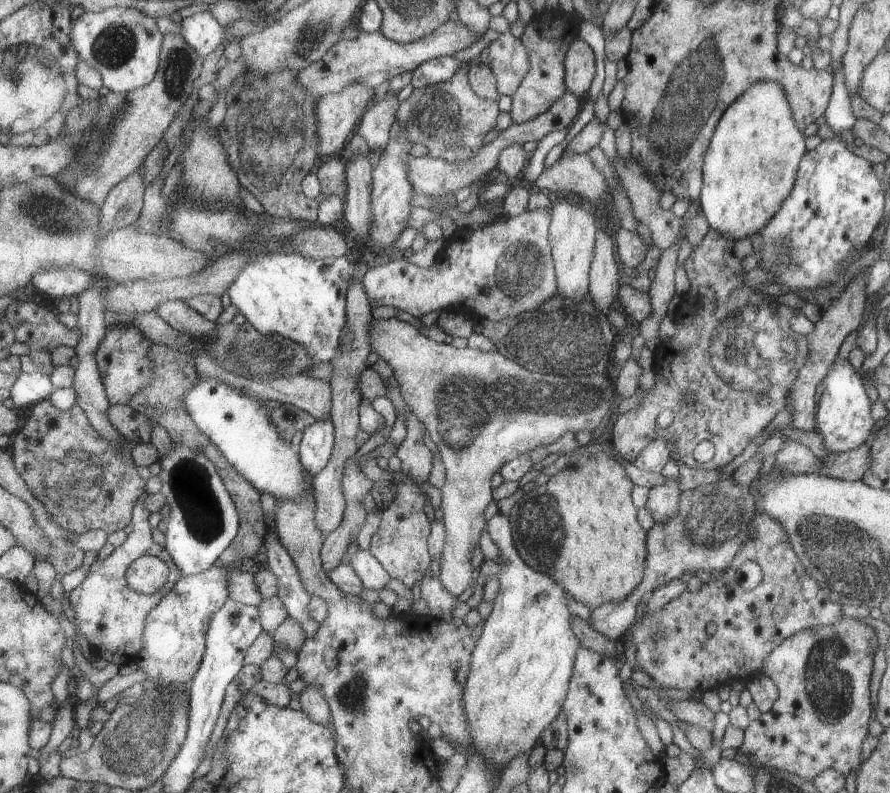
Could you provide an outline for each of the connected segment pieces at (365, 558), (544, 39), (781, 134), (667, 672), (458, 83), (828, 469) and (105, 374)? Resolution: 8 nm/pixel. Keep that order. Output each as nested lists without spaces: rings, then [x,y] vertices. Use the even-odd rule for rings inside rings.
[[[360,549],[358,554],[351,558],[349,565],[360,578],[364,588],[380,591],[392,580],[386,569],[370,551]]]
[[[555,9],[535,13],[532,20],[526,25],[520,39],[528,51],[530,66],[527,75],[512,96],[513,103],[510,114],[514,123],[523,123],[540,116],[556,100],[566,94],[568,87],[565,85],[564,61],[570,44],[578,38],[578,22],[579,19],[573,14]]]
[[[758,81],[750,89],[748,89],[741,97],[738,97],[732,105],[726,109],[725,114],[722,116],[719,124],[713,134],[711,144],[708,152],[705,154],[704,160],[704,188],[701,190],[701,196],[698,198],[697,203],[701,209],[701,213],[706,217],[709,222],[709,228],[720,232],[733,241],[740,241],[746,237],[756,234],[766,225],[769,224],[770,220],[781,210],[781,206],[794,190],[795,182],[797,180],[797,173],[800,170],[800,158],[805,156],[806,147],[804,142],[807,138],[804,138],[804,134],[796,128],[796,120],[793,118],[792,107],[790,106],[789,99],[786,98],[785,91],[777,82],[772,81]]]
[[[756,510],[753,514],[752,532],[749,540],[736,552],[731,564],[722,572],[720,578],[711,578],[696,591],[687,589],[671,600],[654,614],[647,616],[644,623],[635,628],[630,636],[632,643],[648,642],[652,656],[648,654],[642,668],[649,676],[666,688],[687,690],[688,692],[718,689],[735,682],[746,682],[754,676],[763,674],[762,662],[772,650],[788,640],[797,632],[817,626],[826,626],[838,622],[843,617],[842,605],[836,603],[827,591],[819,585],[817,579],[801,562],[791,542],[790,534],[781,522],[766,511]],[[746,562],[757,562],[763,569],[763,581],[751,591],[743,589],[738,581],[738,568]],[[715,622],[717,631],[714,636],[706,634],[706,624]]]
[[[464,61],[450,80],[414,89],[406,100],[400,102],[397,121],[405,129],[405,136],[412,146],[424,145],[429,150],[428,156],[449,163],[460,163],[474,156],[485,145],[484,136],[496,126],[500,112],[498,102],[476,96],[469,83],[469,62]]]
[[[869,446],[848,453],[826,453],[819,459],[823,462],[818,474],[848,482],[861,480],[871,463]]]
[[[108,325],[95,354],[100,378],[111,405],[128,405],[138,392],[155,380],[155,368],[150,358],[152,342],[136,325]]]

